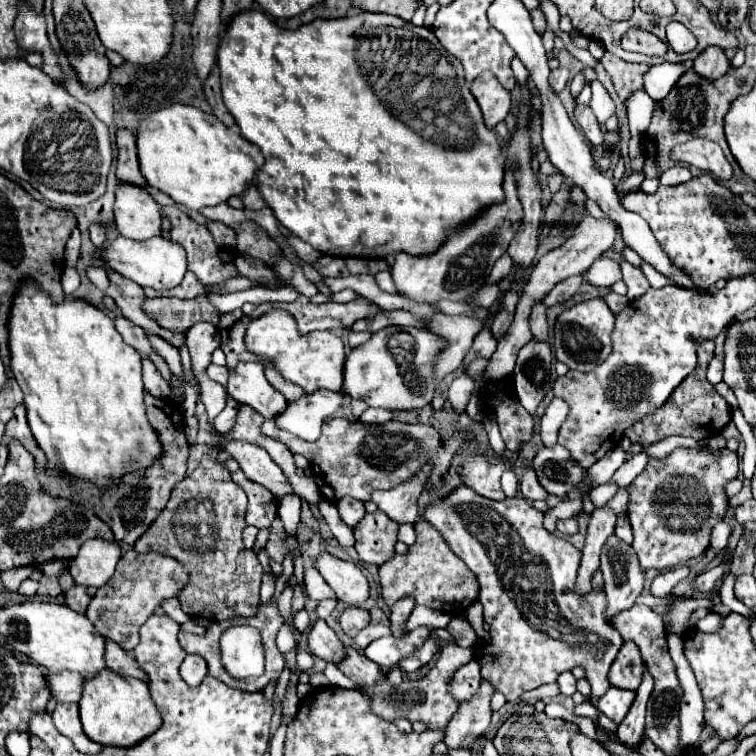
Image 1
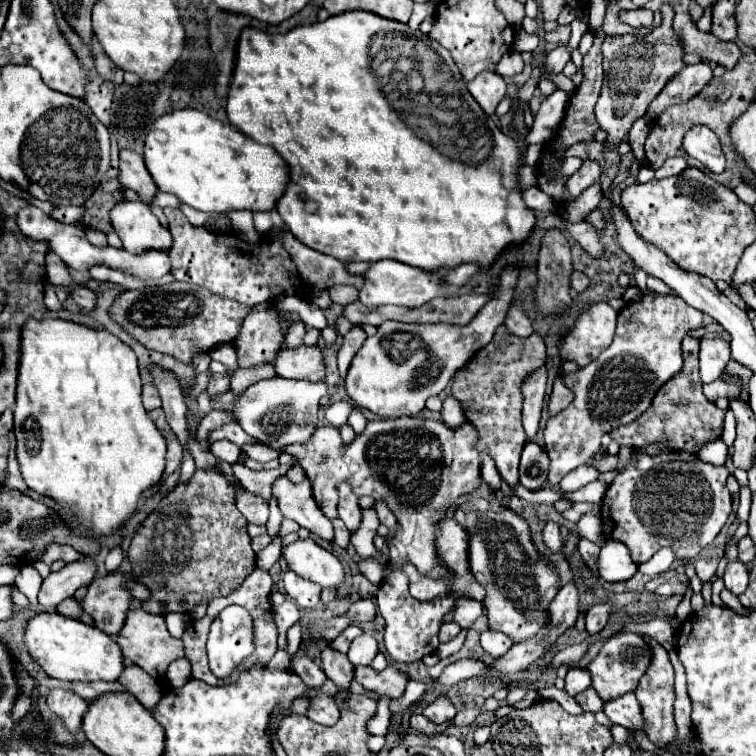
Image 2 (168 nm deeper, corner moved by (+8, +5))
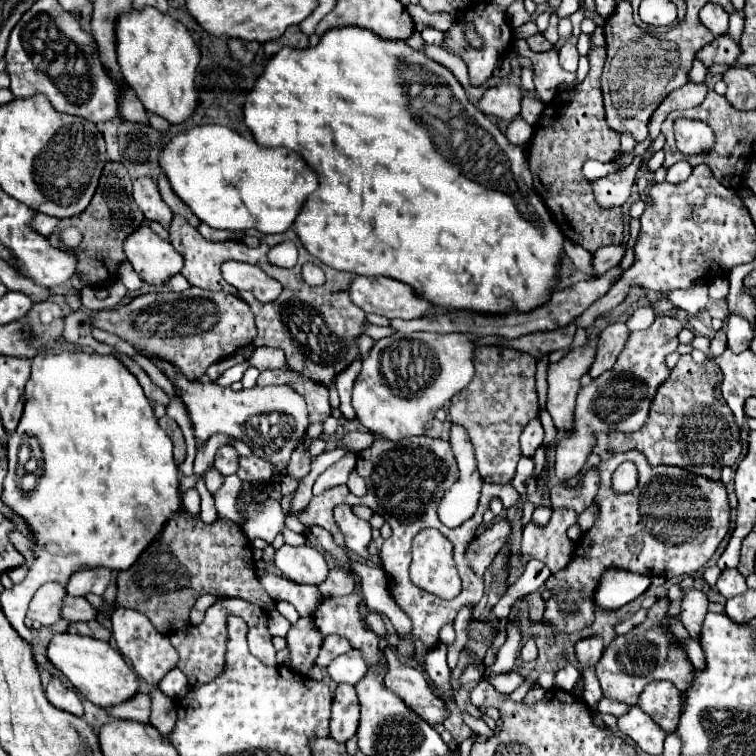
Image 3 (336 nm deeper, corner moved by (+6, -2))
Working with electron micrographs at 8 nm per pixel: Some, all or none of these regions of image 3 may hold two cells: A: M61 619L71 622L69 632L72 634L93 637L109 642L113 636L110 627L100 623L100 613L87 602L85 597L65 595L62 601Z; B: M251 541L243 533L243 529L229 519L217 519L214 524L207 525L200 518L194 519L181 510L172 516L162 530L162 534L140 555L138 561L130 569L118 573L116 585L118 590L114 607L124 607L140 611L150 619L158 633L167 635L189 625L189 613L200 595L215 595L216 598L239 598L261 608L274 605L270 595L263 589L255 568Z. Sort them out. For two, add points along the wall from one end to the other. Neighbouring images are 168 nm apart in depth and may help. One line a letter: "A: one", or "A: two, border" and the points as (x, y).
A: two, border (99, 619), (77, 621), (71, 624)
B: one

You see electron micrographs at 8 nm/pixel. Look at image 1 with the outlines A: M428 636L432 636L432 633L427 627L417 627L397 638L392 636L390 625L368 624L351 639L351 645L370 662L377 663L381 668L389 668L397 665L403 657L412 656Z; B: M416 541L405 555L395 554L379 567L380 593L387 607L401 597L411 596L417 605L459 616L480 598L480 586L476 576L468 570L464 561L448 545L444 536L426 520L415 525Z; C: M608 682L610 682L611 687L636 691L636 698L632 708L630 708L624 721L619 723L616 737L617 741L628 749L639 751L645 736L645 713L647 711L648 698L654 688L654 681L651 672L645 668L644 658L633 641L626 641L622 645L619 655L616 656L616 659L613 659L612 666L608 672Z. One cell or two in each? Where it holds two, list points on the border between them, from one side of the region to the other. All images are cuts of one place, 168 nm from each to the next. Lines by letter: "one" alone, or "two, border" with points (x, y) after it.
A: two, border (390, 634), (375, 638), (360, 651)
B: one
C: two, border (645, 668), (643, 678), (636, 691)

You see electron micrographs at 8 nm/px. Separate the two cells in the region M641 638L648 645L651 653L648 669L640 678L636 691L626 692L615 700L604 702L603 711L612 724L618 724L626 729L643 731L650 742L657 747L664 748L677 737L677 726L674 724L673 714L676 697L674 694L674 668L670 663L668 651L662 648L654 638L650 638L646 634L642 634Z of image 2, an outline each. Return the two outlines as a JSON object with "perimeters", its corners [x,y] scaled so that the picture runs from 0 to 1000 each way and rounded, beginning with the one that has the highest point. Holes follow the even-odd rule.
{"perimeters":[[[[849,839],[848,844],[857,853],[861,872],[857,885],[849,893],[849,897],[847,897],[840,919],[844,930],[847,930],[851,970],[857,974],[857,979],[864,981],[866,987],[878,989],[880,985],[890,981],[896,975],[896,960],[892,958],[890,944],[892,926],[894,922],[894,918],[892,918],[892,884],[889,884],[889,878],[886,877],[884,861],[876,857],[865,844],[860,844],[854,839]]],[[[840,914],[828,915],[823,921],[799,929],[799,944],[810,958],[817,958],[828,964],[851,967],[851,952],[847,930],[841,925]]]]}

